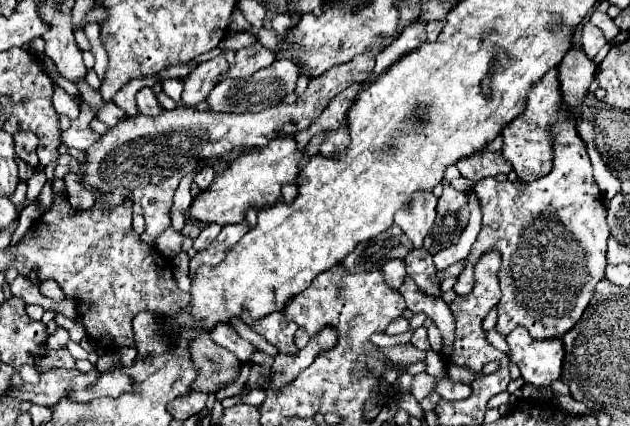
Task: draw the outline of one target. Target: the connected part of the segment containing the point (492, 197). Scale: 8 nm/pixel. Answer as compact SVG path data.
M571 45L559 63L559 91L567 119L553 123L547 131L553 149L553 169L549 175L533 183L501 183L495 177L485 177L473 187L483 213L481 231L453 291L461 297L469 295L473 289L473 267L479 255L497 247L503 257L499 269L503 297L497 305L499 319L495 329L501 335L509 335L517 325L523 325L535 339L563 337L581 319L593 299L595 285L605 277L607 241L611 237L605 221L607 211L603 209L603 195L593 179L585 141L577 131L581 107L595 79L595 69L597 65L575 45Z

